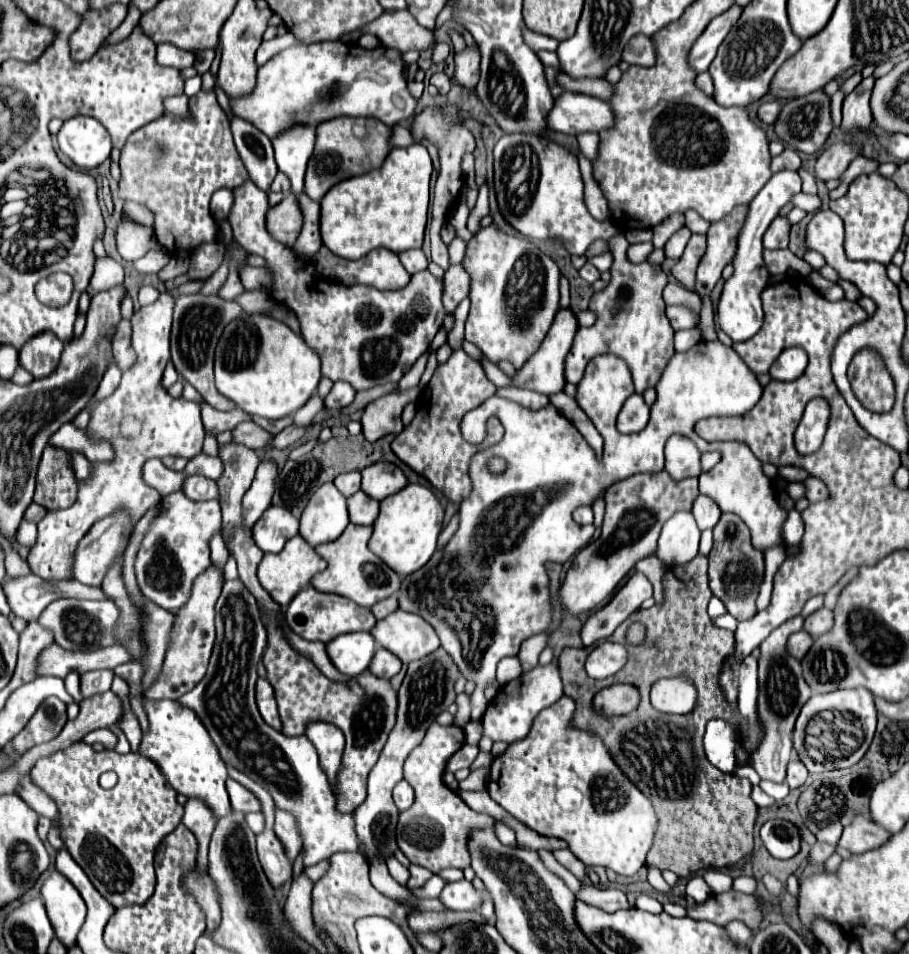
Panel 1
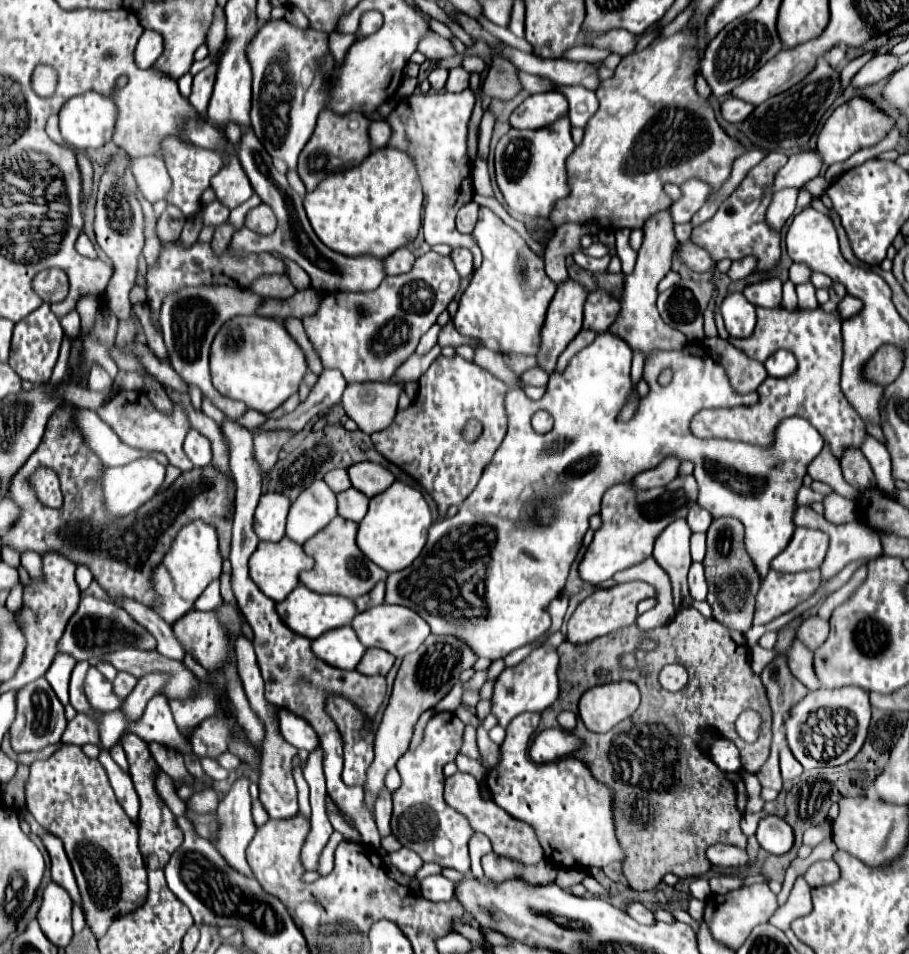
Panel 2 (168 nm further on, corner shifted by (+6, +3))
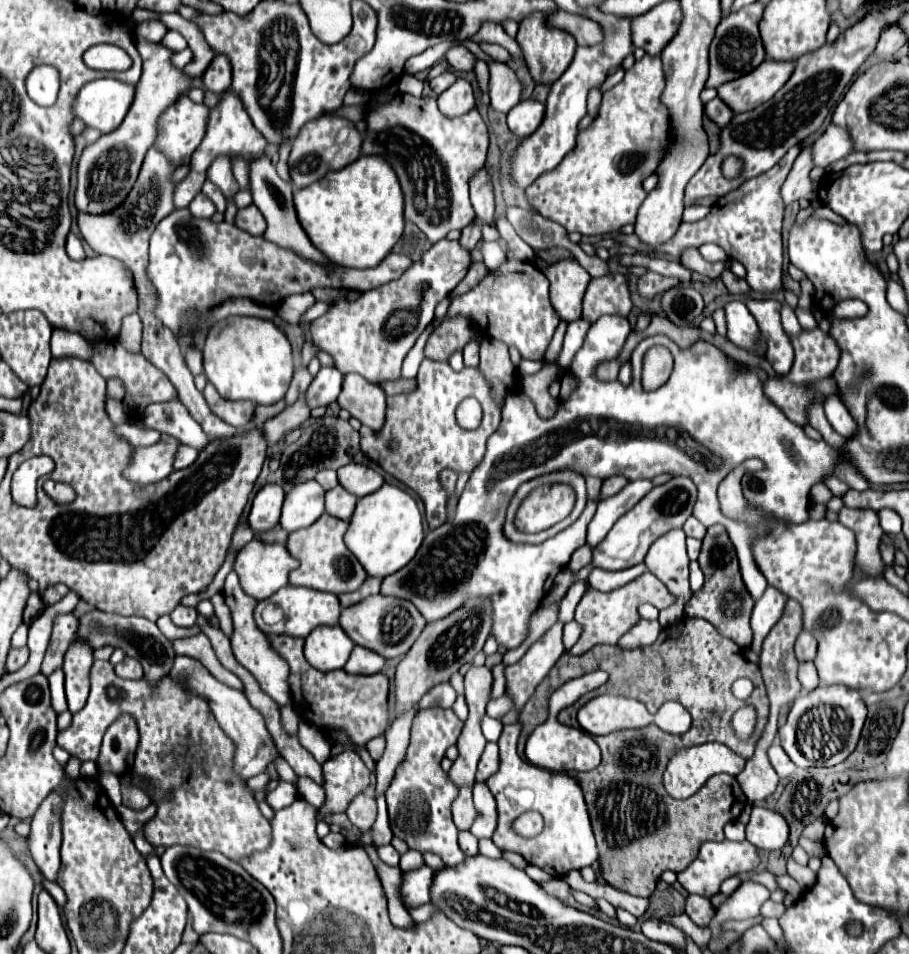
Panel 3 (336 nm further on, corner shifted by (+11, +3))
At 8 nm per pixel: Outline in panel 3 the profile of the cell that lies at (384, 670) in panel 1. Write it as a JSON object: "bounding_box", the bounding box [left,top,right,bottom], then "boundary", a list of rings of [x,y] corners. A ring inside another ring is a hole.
{"bounding_box":[344,645,386,675],"boundary":[[[356,645],[348,663],[344,665],[344,671],[348,673],[358,673],[358,675],[374,675],[374,673],[380,673],[382,667],[384,667],[386,659],[382,655],[378,655],[376,651],[370,651],[366,647],[360,647]]]}

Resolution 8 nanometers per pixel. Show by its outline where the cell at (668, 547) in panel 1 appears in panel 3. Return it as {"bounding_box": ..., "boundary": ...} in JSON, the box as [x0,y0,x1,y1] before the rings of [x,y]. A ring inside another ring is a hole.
{"bounding_box":[646,529,692,627],"boundary":[[[672,529],[654,541],[646,559],[646,567],[654,573],[668,591],[676,597],[676,603],[660,611],[660,625],[668,627],[684,617],[684,607],[692,595],[688,587],[688,555],[686,535],[682,529]]]}

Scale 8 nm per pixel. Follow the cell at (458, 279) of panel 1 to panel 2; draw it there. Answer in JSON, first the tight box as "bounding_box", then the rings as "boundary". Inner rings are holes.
{"bounding_box":[451,249,473,277],"boundary":[[[453,249],[451,257],[461,277],[467,277],[473,273],[473,253],[469,249]]]}

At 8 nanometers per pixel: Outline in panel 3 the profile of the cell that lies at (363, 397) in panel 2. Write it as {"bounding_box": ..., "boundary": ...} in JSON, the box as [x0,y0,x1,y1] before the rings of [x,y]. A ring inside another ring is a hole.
{"bounding_box":[338,375,386,433],"boundary":[[[360,375],[344,377],[338,403],[374,433],[378,433],[386,421],[386,393],[380,385],[368,383]]]}

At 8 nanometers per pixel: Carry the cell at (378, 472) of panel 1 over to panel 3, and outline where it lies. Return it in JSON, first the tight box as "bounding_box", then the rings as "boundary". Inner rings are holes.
{"bounding_box":[338,463,384,497],"boundary":[[[350,463],[348,467],[340,467],[338,481],[346,491],[350,491],[356,497],[366,497],[376,489],[380,489],[384,483],[380,473],[360,463]]]}

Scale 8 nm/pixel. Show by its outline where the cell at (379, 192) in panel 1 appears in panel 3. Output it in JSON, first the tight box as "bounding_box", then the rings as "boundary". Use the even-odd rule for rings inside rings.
{"bounding_box":[294,155,404,269],"boundary":[[[362,155],[360,159],[356,159],[354,163],[350,163],[348,167],[340,169],[340,171],[330,171],[324,179],[308,185],[306,189],[298,189],[294,193],[294,205],[296,205],[296,213],[298,213],[298,219],[300,219],[300,225],[304,227],[306,235],[310,237],[310,241],[336,265],[342,265],[342,267],[358,267],[358,269],[366,269],[366,267],[372,267],[372,265],[378,265],[390,251],[392,247],[396,245],[396,241],[402,237],[404,233],[404,195],[402,195],[402,189],[400,189],[400,181],[394,173],[394,169],[388,165],[388,161],[382,157],[382,155]]]}

